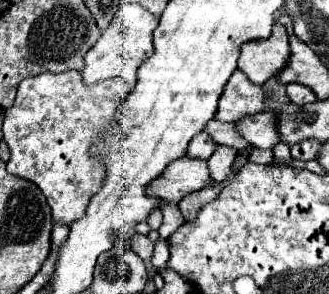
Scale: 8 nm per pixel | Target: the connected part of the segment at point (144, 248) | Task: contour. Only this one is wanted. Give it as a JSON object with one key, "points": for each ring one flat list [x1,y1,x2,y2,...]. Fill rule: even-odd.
{"points":[[137,233,137,235,133,235,133,251,135,251,143,261,147,261,147,259,153,257,153,243,149,241,149,237]]}

